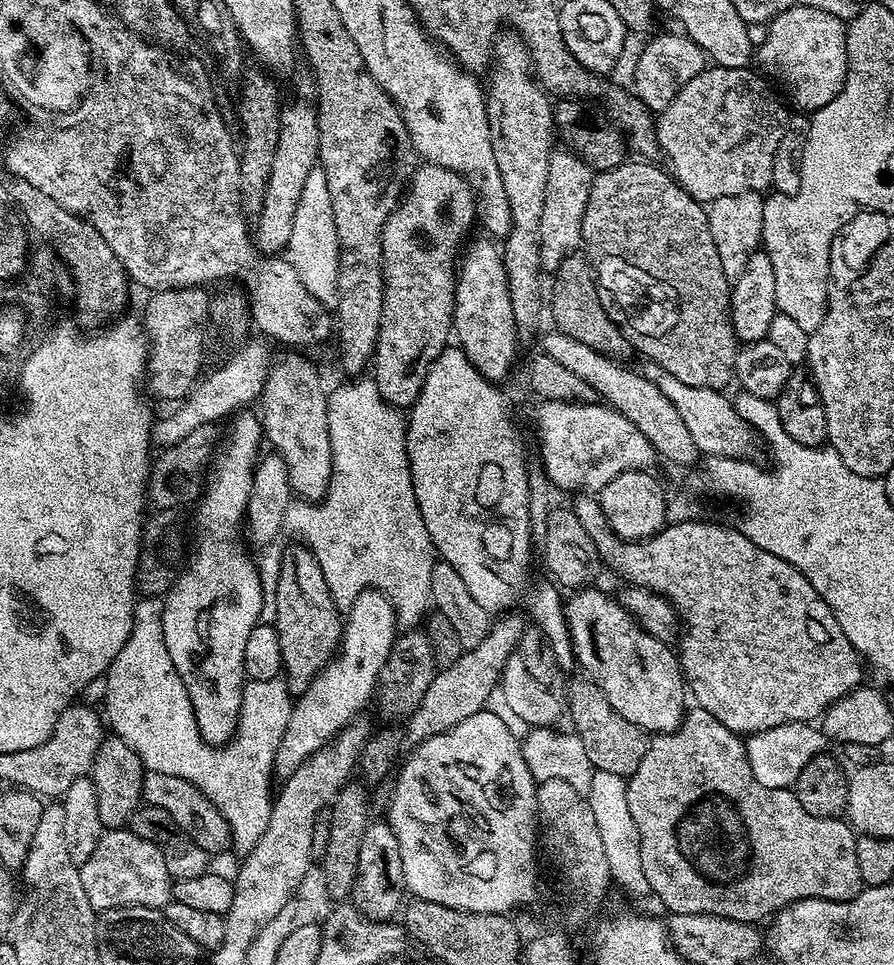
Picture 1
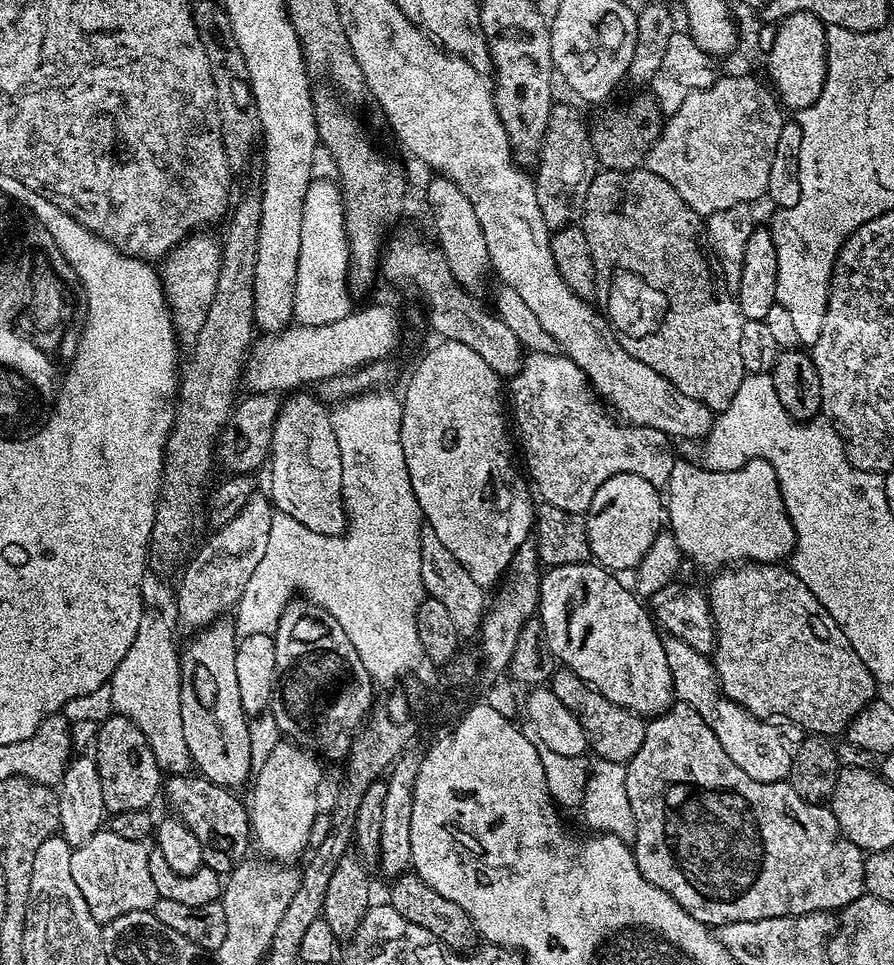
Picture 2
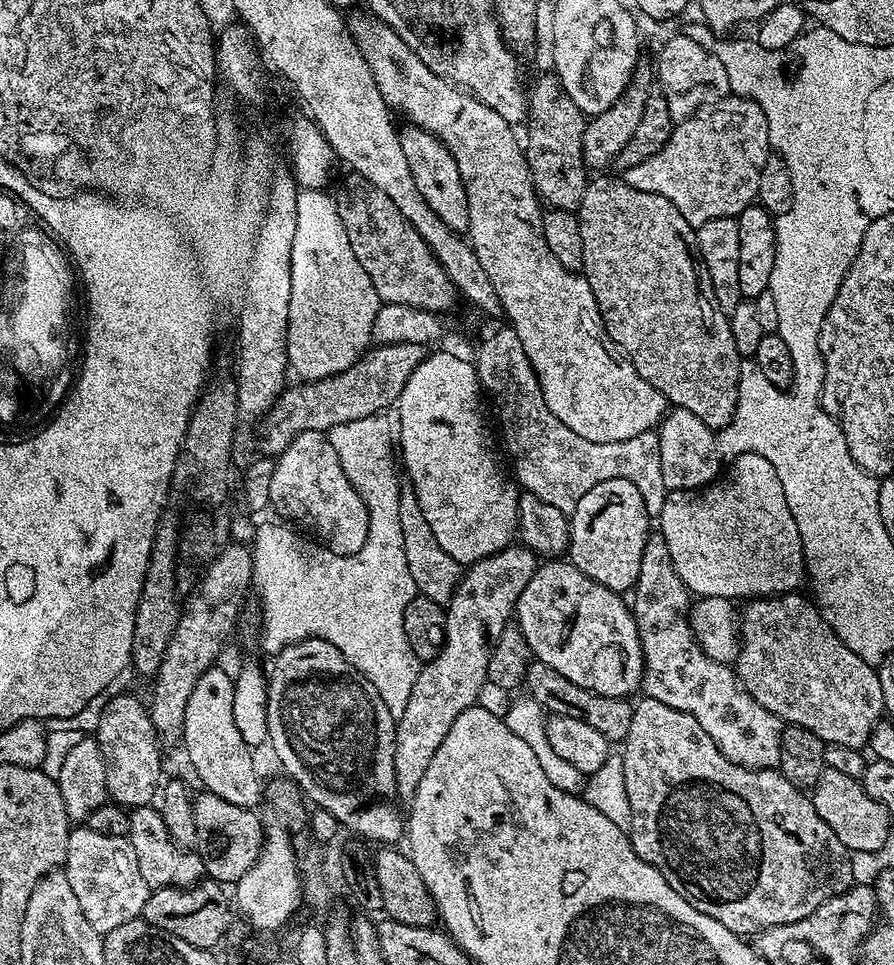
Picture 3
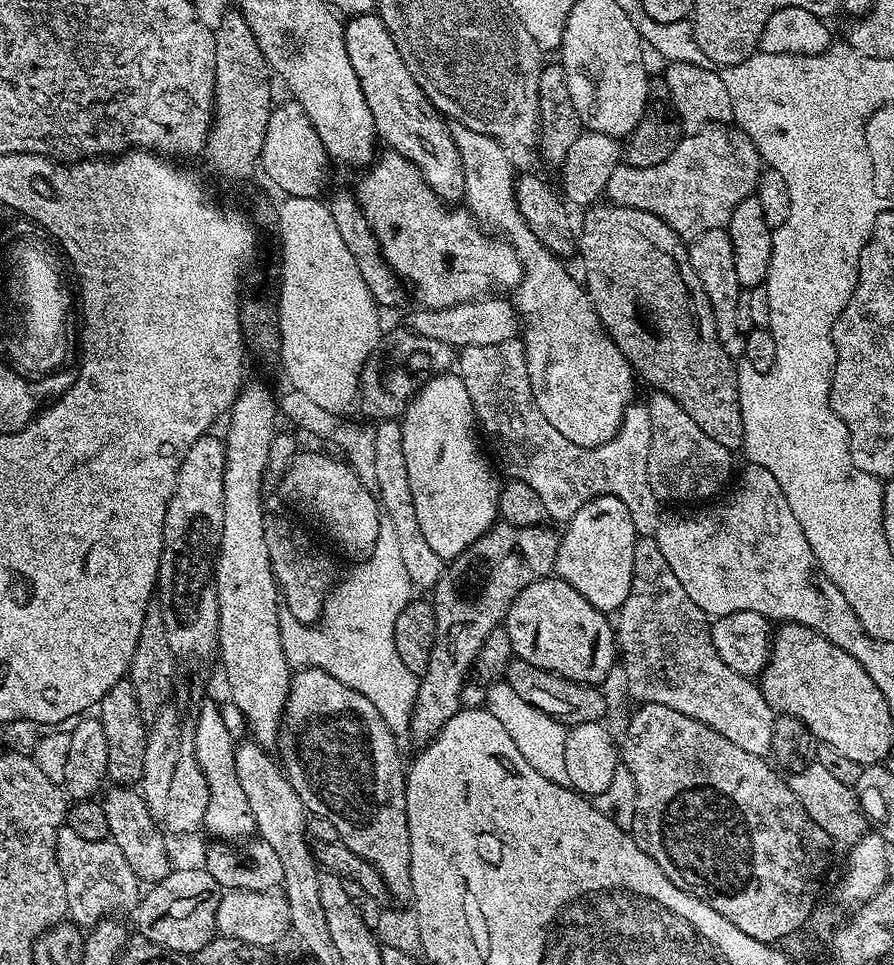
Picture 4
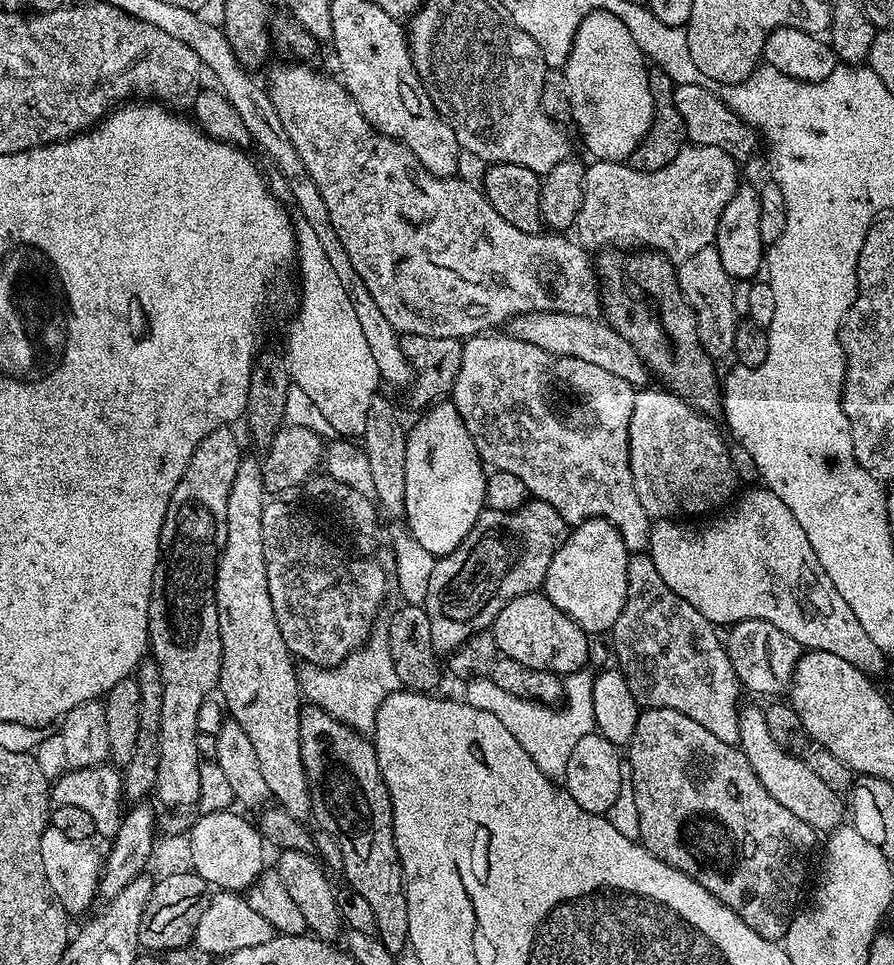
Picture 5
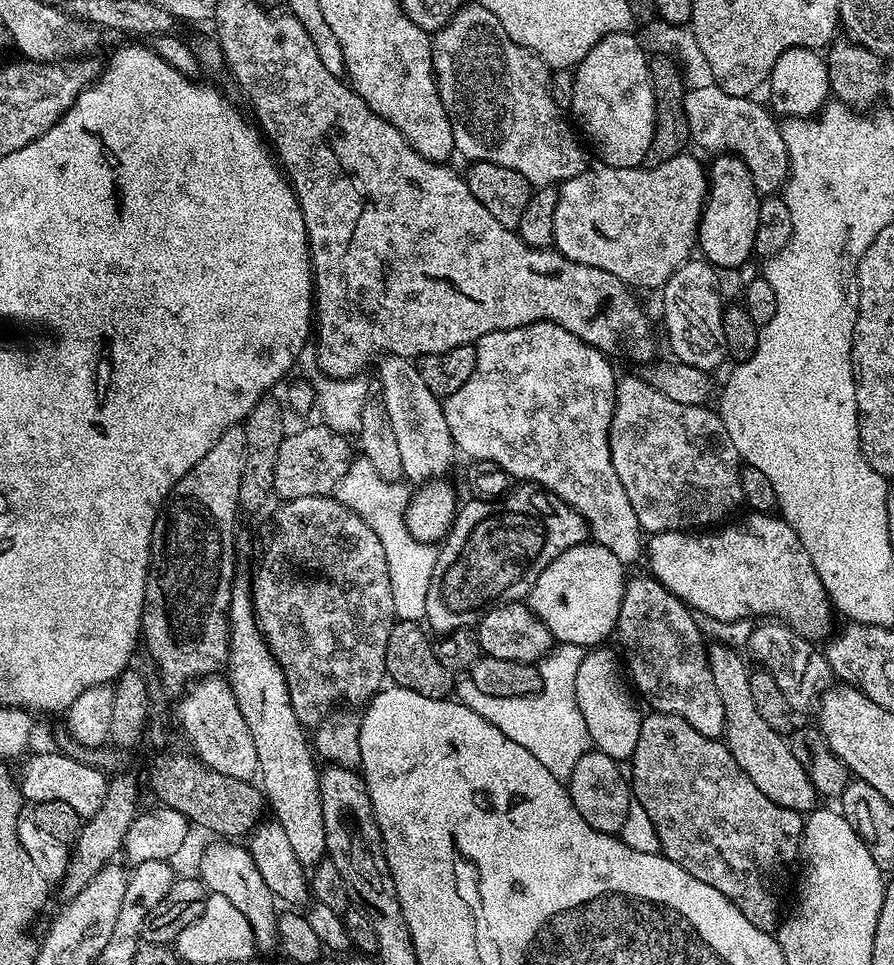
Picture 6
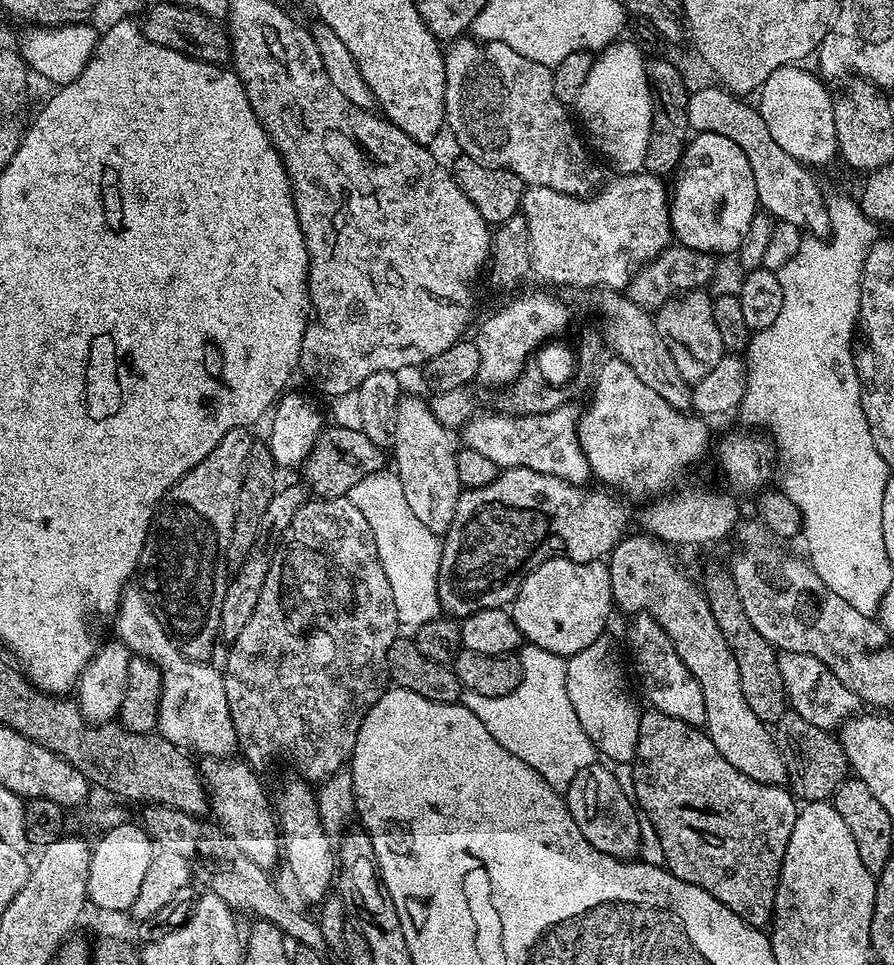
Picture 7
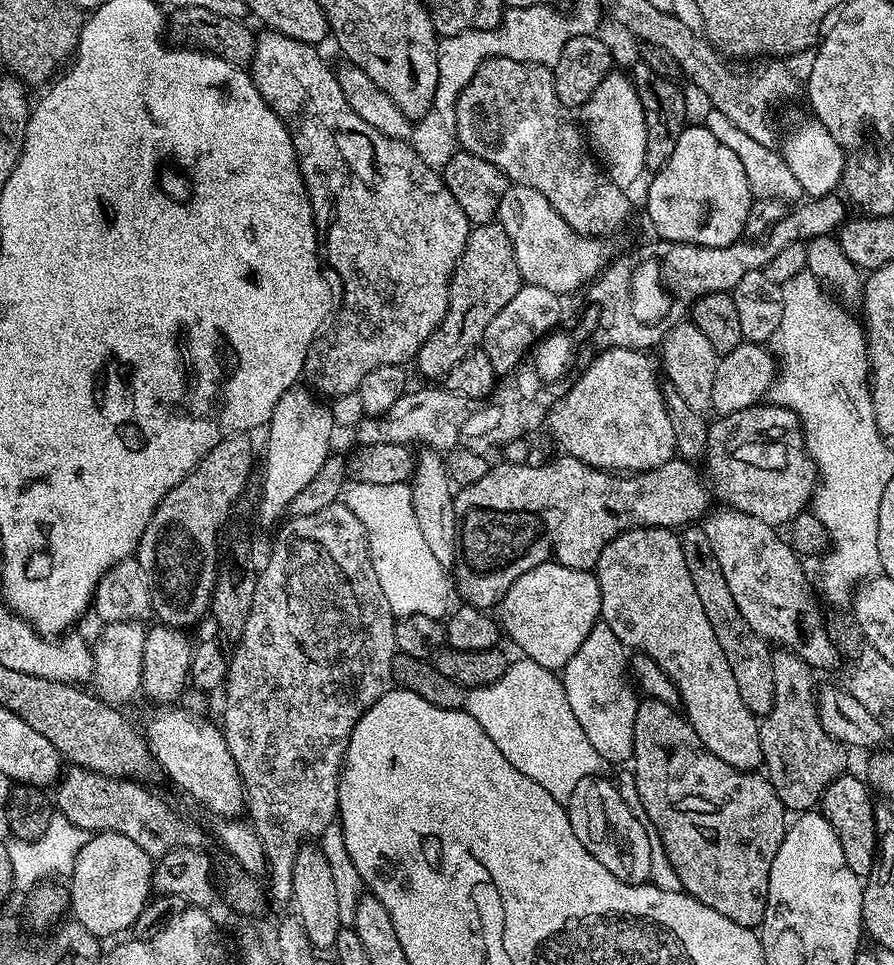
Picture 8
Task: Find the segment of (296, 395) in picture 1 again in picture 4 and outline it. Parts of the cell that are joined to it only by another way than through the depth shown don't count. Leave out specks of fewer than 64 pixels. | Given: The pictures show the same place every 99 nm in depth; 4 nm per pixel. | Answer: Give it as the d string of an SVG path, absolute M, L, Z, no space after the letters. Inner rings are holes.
M297 451L280 482L278 492L288 499L290 507L297 508L302 515L321 524L325 534L340 547L342 555L349 556L352 562L363 562L374 554L382 507L373 489L360 481L351 466L343 459L332 456L324 452Z

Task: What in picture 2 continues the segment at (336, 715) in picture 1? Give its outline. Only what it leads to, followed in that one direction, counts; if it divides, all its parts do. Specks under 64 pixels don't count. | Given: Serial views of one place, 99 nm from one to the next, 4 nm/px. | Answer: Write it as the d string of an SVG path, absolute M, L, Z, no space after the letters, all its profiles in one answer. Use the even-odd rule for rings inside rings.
M276 744L274 750L270 750L268 757L255 769L250 784L252 797L247 797L246 807L252 835L265 853L260 852L276 862L296 862L292 860L299 861L305 855L310 826L314 826L314 818L321 807L316 797L320 792L320 764L304 752L307 751L299 744Z

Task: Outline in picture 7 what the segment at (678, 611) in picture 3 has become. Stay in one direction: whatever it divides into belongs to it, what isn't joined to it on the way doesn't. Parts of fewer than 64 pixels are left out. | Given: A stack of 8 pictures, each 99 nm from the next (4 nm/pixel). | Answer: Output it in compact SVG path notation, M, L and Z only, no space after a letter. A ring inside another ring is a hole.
M647 614L633 615L631 620L632 625L628 628L626 652L630 657L631 667L632 664L636 667L636 676L640 679L641 686L644 687L645 698L652 703L649 705L657 712L670 714L670 718L678 718L687 724L703 726L706 722L706 698L702 698L702 686L698 686L694 674L690 674L690 670L686 670L686 666L682 662L682 658L678 658L678 654L674 650L674 642L670 642L666 630L662 630L662 626L658 626L654 617Z

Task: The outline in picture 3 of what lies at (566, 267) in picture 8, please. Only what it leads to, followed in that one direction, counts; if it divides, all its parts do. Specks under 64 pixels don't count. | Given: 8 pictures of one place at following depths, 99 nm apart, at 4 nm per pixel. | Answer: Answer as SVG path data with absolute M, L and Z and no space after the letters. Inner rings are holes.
M728 94L723 98L716 98L709 103L703 104L693 116L679 121L679 123L673 127L670 138L666 142L666 146L662 146L662 150L658 150L658 154L654 154L654 158L646 158L646 162L641 162L638 166L623 169L622 179L630 186L634 186L634 190L646 190L646 194L662 194L662 198L666 198L670 202L674 202L674 206L678 206L682 218L686 218L688 224L699 226L702 222L710 222L710 218L737 217L742 210L746 210L752 204L757 203L758 182L762 182L762 166L766 166L769 155L770 145L768 142L766 116L762 114L760 107L757 106L753 100L744 100L741 96Z

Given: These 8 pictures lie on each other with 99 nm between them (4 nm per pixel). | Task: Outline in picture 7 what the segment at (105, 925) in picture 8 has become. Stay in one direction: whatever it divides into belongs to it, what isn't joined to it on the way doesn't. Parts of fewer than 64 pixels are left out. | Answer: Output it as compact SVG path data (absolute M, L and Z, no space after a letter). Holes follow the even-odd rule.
M128 821L105 831L93 845L90 874L87 878L88 899L94 905L118 912L129 911L142 886L143 875L153 858L154 845L148 832L139 824Z

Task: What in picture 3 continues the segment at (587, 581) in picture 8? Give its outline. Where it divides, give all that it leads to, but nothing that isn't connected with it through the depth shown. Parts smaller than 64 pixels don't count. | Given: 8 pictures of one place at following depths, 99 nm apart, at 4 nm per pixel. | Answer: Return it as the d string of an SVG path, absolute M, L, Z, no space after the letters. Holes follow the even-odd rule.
M610 478L606 482L598 482L594 490L586 490L582 494L582 502L570 514L570 542L567 559L586 574L594 582L606 586L610 590L624 594L635 588L638 570L642 566L642 549L646 547L646 538L650 531L650 517L646 510L646 502L642 502L642 492L634 482L626 478Z

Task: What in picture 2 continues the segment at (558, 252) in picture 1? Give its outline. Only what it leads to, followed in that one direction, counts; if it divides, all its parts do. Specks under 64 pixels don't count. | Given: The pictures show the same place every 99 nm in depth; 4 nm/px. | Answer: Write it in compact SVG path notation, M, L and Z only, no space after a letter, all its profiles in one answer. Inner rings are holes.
M553 103L534 170L538 206L549 229L575 225L584 215L586 194L597 174L598 165L589 125L586 120L584 124L583 118L570 105Z

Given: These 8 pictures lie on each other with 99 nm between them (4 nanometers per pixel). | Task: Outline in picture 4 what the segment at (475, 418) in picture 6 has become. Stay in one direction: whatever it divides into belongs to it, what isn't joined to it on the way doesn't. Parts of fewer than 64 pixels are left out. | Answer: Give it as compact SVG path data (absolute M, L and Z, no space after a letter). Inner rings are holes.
M507 340L498 346L466 346L458 352L458 374L462 382L466 382L466 390L470 393L470 402L476 411L476 419L483 435L497 444L496 456L504 463L507 475L514 480L526 482L542 498L549 517L554 521L567 522L578 514L578 510L595 496L617 496L626 502L630 510L630 518L636 527L637 537L655 536L656 527L660 521L661 513L656 512L658 501L654 490L648 481L648 459L650 458L650 414L647 403L633 402L629 404L622 426L618 434L610 442L597 448L583 448L574 446L550 422L546 422L546 414L538 410L534 402L534 394L530 386L530 378L526 370L524 345L516 340Z

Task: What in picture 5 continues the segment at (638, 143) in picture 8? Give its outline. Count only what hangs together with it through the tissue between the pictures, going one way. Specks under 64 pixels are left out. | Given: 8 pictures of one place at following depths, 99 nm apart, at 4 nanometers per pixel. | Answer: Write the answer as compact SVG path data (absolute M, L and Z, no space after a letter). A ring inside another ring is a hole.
M591 12L582 20L582 26L578 26L574 34L570 58L565 62L562 71L566 78L566 90L572 111L571 123L576 124L592 158L627 161L634 154L638 142L642 142L646 130L650 130L654 102L650 98L648 70L644 51L640 49L638 42L634 42L622 18L609 12Z

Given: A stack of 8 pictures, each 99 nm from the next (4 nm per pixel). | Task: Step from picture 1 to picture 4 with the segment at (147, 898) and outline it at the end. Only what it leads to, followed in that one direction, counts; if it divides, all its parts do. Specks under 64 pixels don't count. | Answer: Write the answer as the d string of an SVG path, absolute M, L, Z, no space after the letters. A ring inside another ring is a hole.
M67 826L59 828L56 832L56 861L58 866L62 870L62 878L66 882L66 902L68 903L68 916L70 917L71 923L79 926L81 929L87 930L93 928L99 920L109 919L113 914L120 914L116 912L127 913L129 910L135 909L141 895L142 895L142 884L141 881L137 880L134 870L130 870L130 862L126 862L126 854L122 854L122 850L118 850L116 843L110 838L107 840L99 840L98 842L90 842L86 838L81 838L78 834L74 834L74 830L70 830Z

